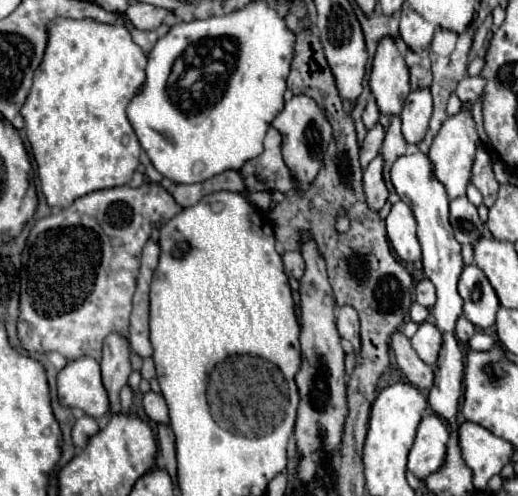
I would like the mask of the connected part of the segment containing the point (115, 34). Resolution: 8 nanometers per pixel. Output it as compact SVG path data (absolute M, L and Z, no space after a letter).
M55 18L53 22L49 22L49 42L47 42L47 50L43 56L41 66L37 68L35 76L33 76L33 88L27 96L27 102L21 108L21 116L25 118L25 132L33 150L33 156L37 160L37 168L39 168L39 180L41 180L41 192L47 200L47 204L51 208L65 208L71 206L73 200L81 198L81 194L89 194L93 190L103 190L103 188L115 188L115 186L125 186L131 182L131 176L135 172L135 168L139 166L139 154L141 154L141 146L137 136L133 134L133 128L127 120L127 106L129 102L141 92L141 88L145 86L145 66L147 66L147 56L145 52L133 42L129 30L125 30L125 26L109 26L109 24L99 24L93 20L71 20L71 18Z

